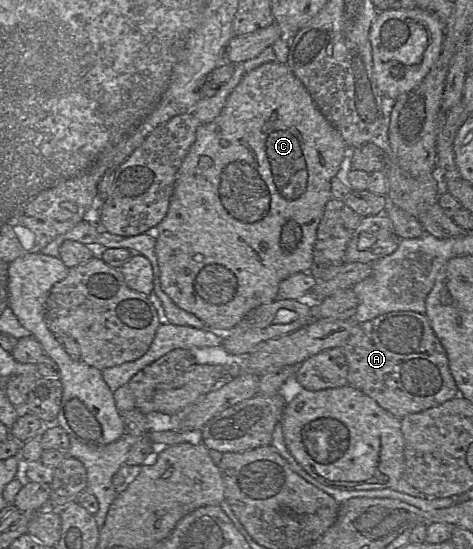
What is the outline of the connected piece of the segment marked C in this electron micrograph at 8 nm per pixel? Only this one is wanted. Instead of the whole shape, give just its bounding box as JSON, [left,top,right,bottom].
[154,62,348,333]

